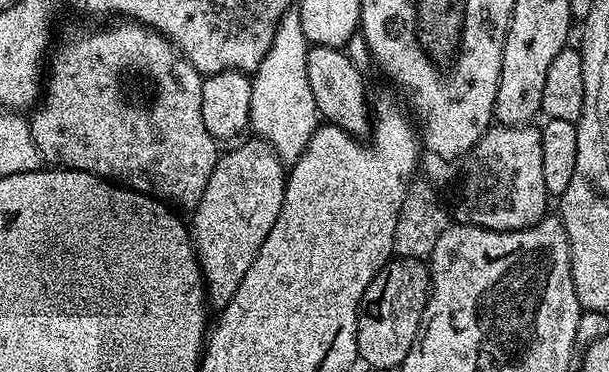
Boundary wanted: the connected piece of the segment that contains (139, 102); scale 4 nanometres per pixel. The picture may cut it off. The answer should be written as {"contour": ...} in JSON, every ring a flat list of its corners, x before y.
{"contour":[[120,20,117,23,117,26,104,26,101,30,88,30,85,34,70,39,57,54,55,51,51,55,50,65,46,70,46,81,42,86,42,97,30,114,34,144,38,148,41,159,49,167,90,172,97,174,99,178,123,184,127,189,136,190,140,194,151,194,153,198,158,198,161,202,171,204,173,207,194,208,202,200,202,192,206,192,206,183,210,180,210,172,214,172,218,157,217,139,212,138,210,132,206,132,206,123,202,121,204,78,196,71,194,64,190,64,190,60,186,60,184,55,156,30,131,20]]}

